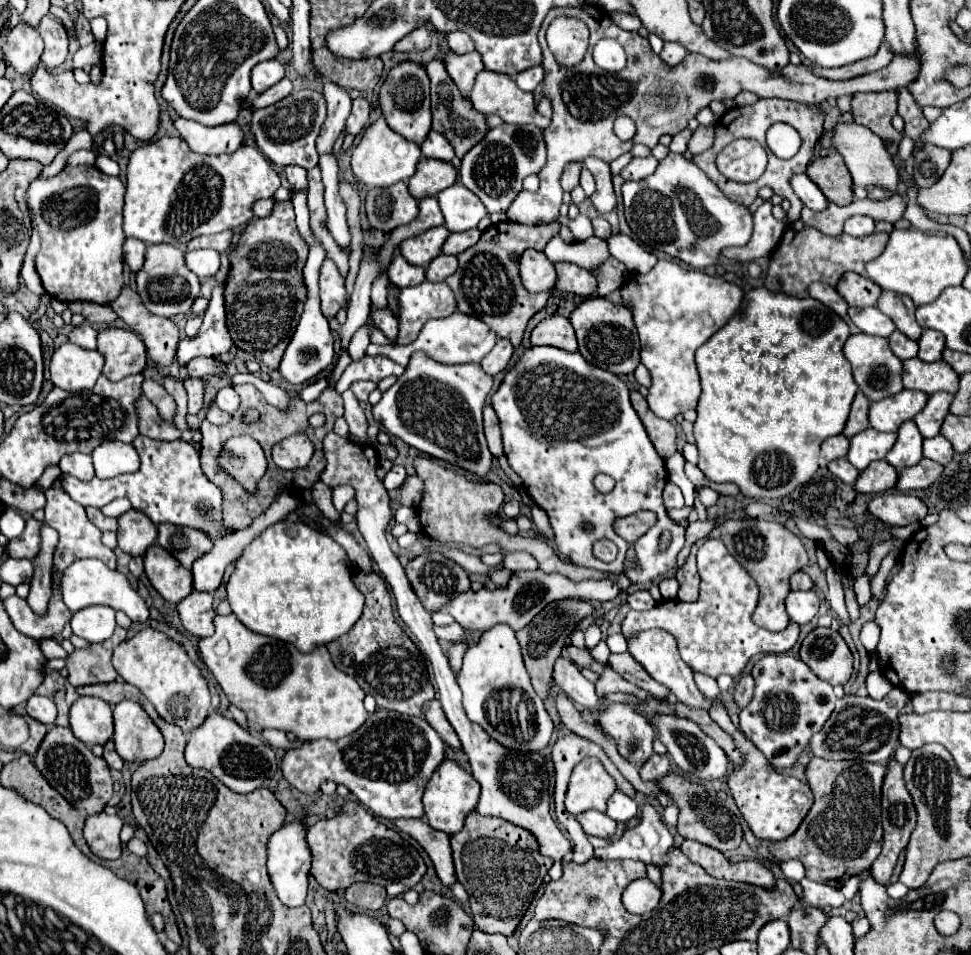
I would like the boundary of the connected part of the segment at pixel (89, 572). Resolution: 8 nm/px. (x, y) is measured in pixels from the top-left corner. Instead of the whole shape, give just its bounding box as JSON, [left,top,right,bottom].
[61,560,149,622]

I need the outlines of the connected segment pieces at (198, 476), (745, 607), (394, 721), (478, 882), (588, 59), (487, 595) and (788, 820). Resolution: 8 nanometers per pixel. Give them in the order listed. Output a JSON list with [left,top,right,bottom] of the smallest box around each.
[[57,434,229,542],[623,540,799,678],[281,708,447,820],[451,812,553,936],[505,8,919,224],[447,570,619,632],[709,708,813,842]]

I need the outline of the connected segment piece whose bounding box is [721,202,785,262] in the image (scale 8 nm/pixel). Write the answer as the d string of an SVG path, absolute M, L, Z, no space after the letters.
M763 202L757 212L753 214L753 236L751 240L741 246L741 248L723 248L721 254L729 260L737 260L737 262L751 262L763 256L769 256L775 250L775 244L779 244L785 224L775 220L771 214L773 204L771 202Z

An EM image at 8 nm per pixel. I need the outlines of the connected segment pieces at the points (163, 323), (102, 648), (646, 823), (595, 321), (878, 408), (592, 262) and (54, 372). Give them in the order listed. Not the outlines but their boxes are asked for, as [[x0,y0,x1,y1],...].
[[111,286,179,368],[67,626,127,686],[595,792,673,866],[569,298,639,374],[869,390,927,432],[543,236,609,270],[51,342,103,390]]

